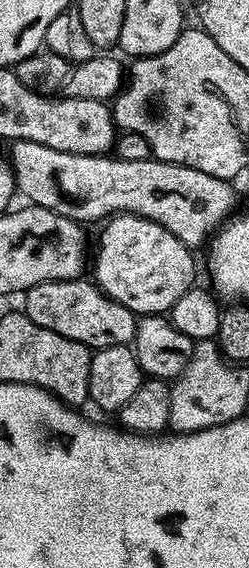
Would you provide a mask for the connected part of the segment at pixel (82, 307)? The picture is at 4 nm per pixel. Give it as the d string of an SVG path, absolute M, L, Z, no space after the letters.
M86 279L49 281L27 289L24 294L24 300L26 300L24 312L26 316L32 319L32 323L36 323L40 327L48 327L48 331L56 331L56 335L64 335L64 339L76 339L76 343L84 343L92 351L104 347L130 345L138 326L135 313L128 307L124 307L120 302L110 300L98 288L97 284L87 281Z

